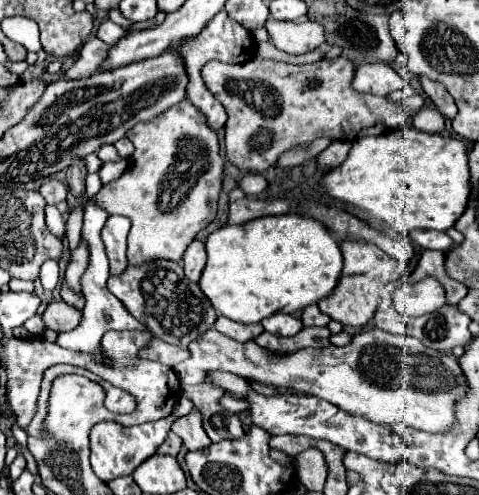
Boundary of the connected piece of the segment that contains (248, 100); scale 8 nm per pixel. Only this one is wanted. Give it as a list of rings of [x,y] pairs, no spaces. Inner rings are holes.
[[[347,57],[337,59],[323,59],[311,65],[287,65],[269,59],[251,59],[245,65],[227,65],[221,61],[209,61],[201,73],[207,89],[221,101],[227,109],[227,123],[225,123],[225,155],[229,163],[239,167],[239,171],[253,171],[263,173],[265,169],[273,167],[277,159],[299,145],[309,145],[319,137],[333,137],[333,139],[347,139],[355,141],[367,135],[379,135],[387,129],[407,125],[413,117],[409,109],[403,105],[389,101],[385,97],[375,97],[369,93],[359,93],[353,89],[351,81],[355,77],[355,63]]]

